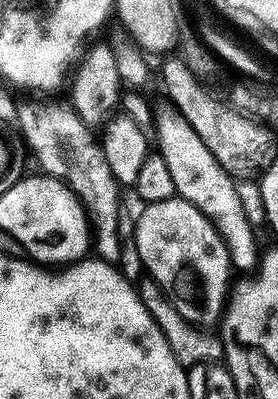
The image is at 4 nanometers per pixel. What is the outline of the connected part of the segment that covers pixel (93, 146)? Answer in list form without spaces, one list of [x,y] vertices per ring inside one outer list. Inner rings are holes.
[[[24,106],[20,108],[18,126],[19,129],[22,128],[23,136],[41,166],[39,169],[45,175],[58,177],[65,182],[91,180],[88,192],[83,193],[82,203],[88,213],[91,231],[94,233],[95,255],[107,262],[119,261],[121,240],[118,224],[122,203],[120,203],[116,192],[118,183],[115,178],[109,175],[110,168],[105,158],[104,149],[97,137],[92,136],[91,127],[83,123],[75,112],[68,114],[65,121],[58,114],[42,114],[40,116],[30,114]]]

